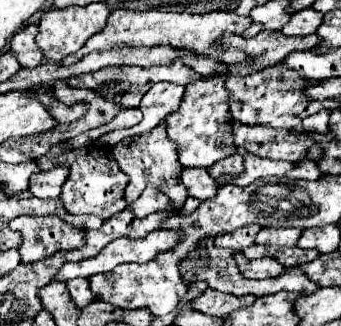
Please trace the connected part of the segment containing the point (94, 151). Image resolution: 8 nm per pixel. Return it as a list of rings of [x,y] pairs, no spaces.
[[[55,144],[43,158],[37,160],[39,168],[53,168],[53,166],[67,166],[71,170],[67,182],[63,184],[61,200],[69,214],[95,214],[99,218],[109,218],[121,212],[125,202],[125,186],[129,182],[127,174],[123,174],[115,162],[113,150],[109,146],[89,146],[81,150],[63,150],[61,144]]]

